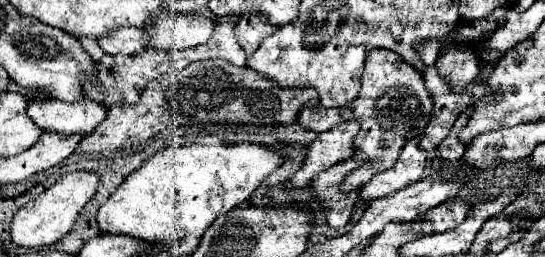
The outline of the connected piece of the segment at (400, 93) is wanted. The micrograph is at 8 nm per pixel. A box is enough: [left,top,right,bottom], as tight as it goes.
[299,49,433,191]

